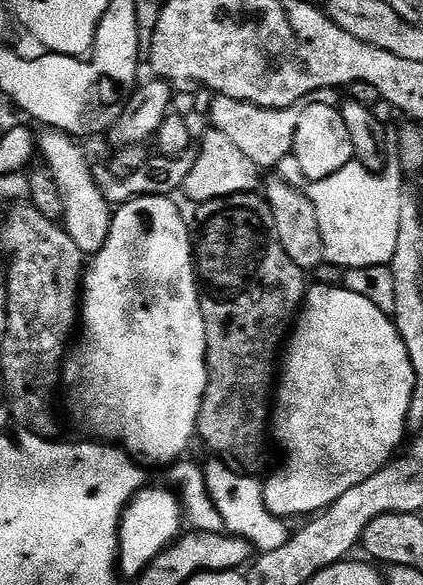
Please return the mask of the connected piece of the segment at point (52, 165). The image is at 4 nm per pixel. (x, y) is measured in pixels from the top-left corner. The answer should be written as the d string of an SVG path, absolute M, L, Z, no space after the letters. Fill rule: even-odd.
M44 128L38 134L38 154L42 159L43 165L50 171L52 178L58 184L60 195L62 196L62 204L64 205L64 217L62 225L64 231L70 236L70 240L74 240L74 244L78 244L78 248L86 256L95 256L106 244L106 240L110 236L110 228L112 227L113 207L109 206L106 196L102 196L102 192L98 192L98 184L94 184L94 176L92 175L93 163L88 162L88 158L84 155L83 145L78 144L77 139L70 134L64 134L60 130Z

